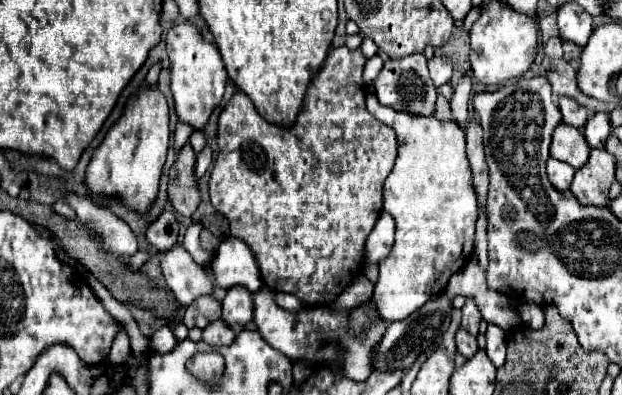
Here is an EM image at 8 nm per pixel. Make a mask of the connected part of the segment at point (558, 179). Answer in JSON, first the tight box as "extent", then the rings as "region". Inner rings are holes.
{"extent":[546,159,574,191],"region":[[[548,159],[548,165],[546,165],[546,173],[548,173],[548,179],[550,183],[558,189],[558,191],[568,191],[570,189],[570,183],[572,183],[572,177],[574,177],[574,167],[566,165],[564,161],[558,161],[558,159]]]}

